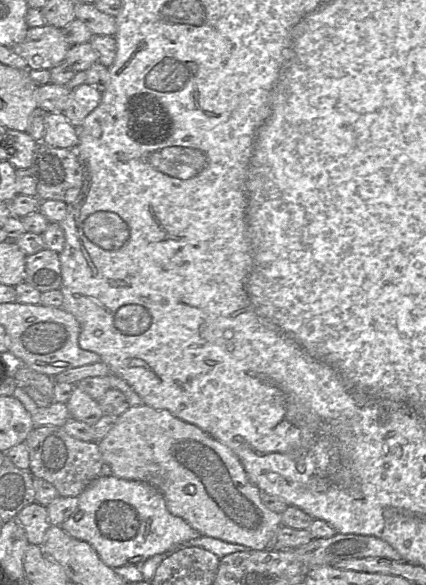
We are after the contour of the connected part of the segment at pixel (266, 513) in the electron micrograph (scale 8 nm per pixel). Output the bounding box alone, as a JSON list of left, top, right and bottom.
[98,404,281,550]

